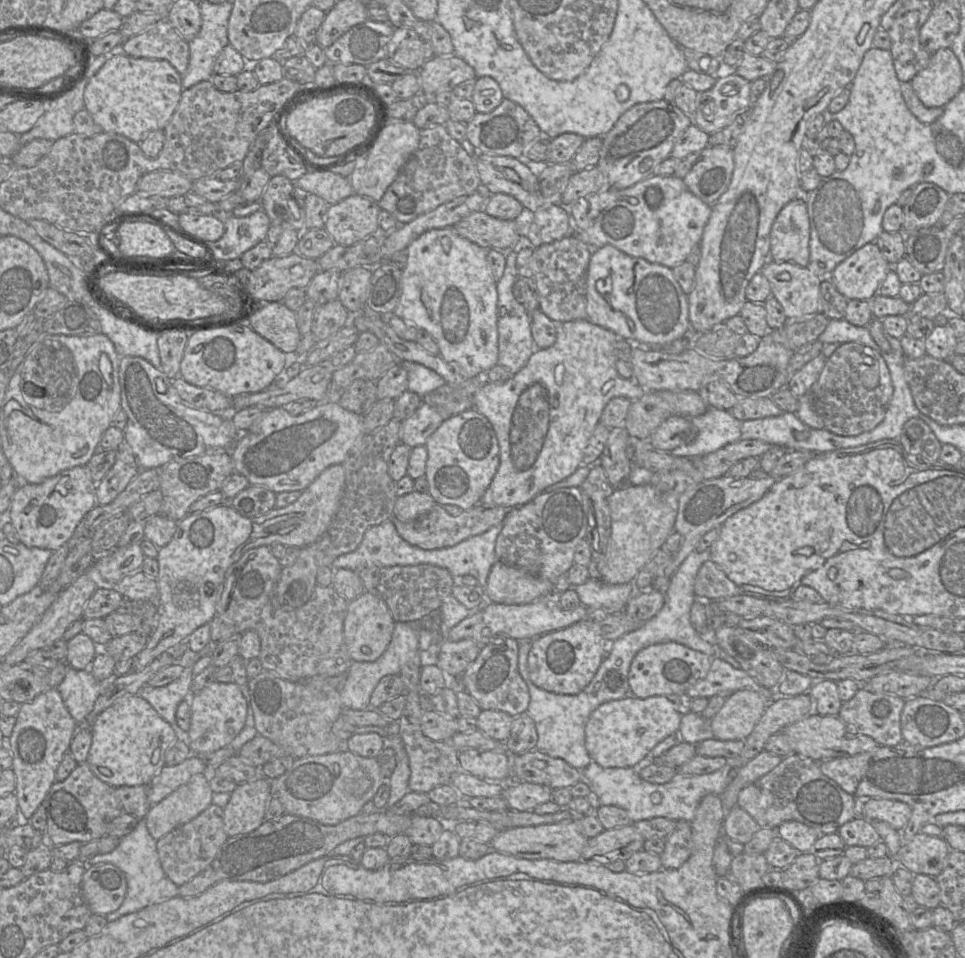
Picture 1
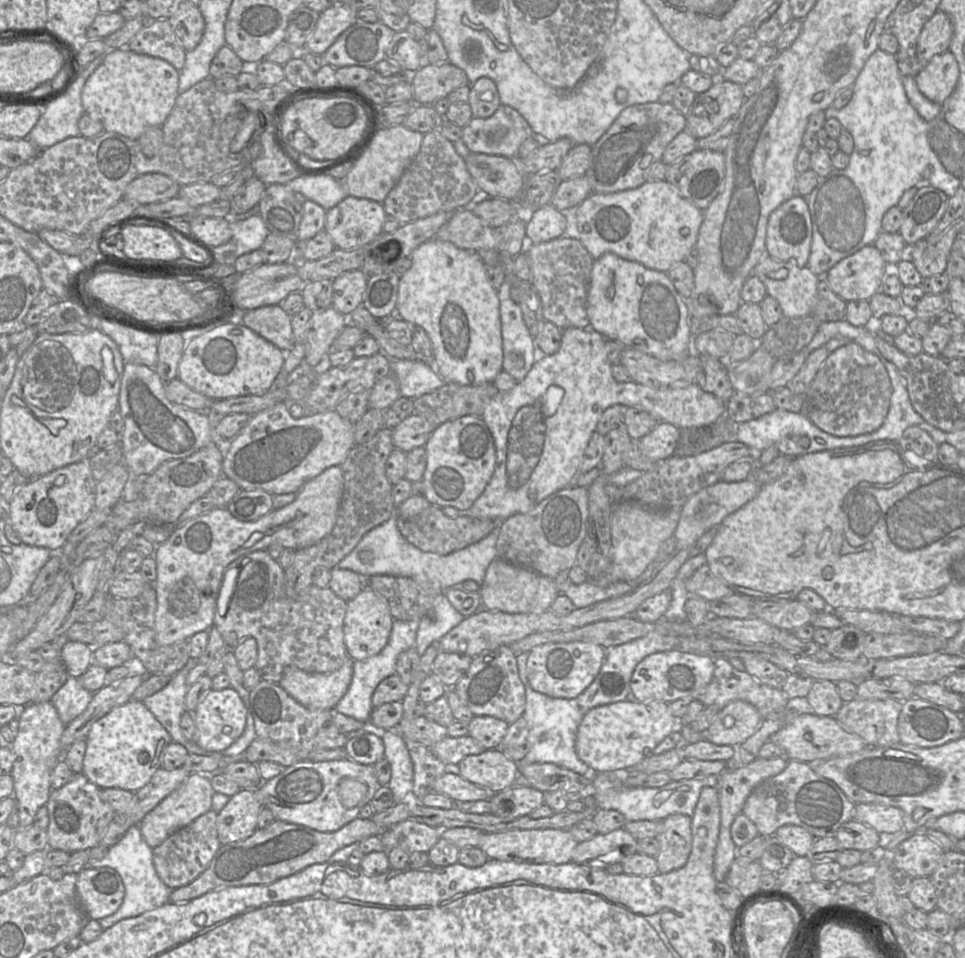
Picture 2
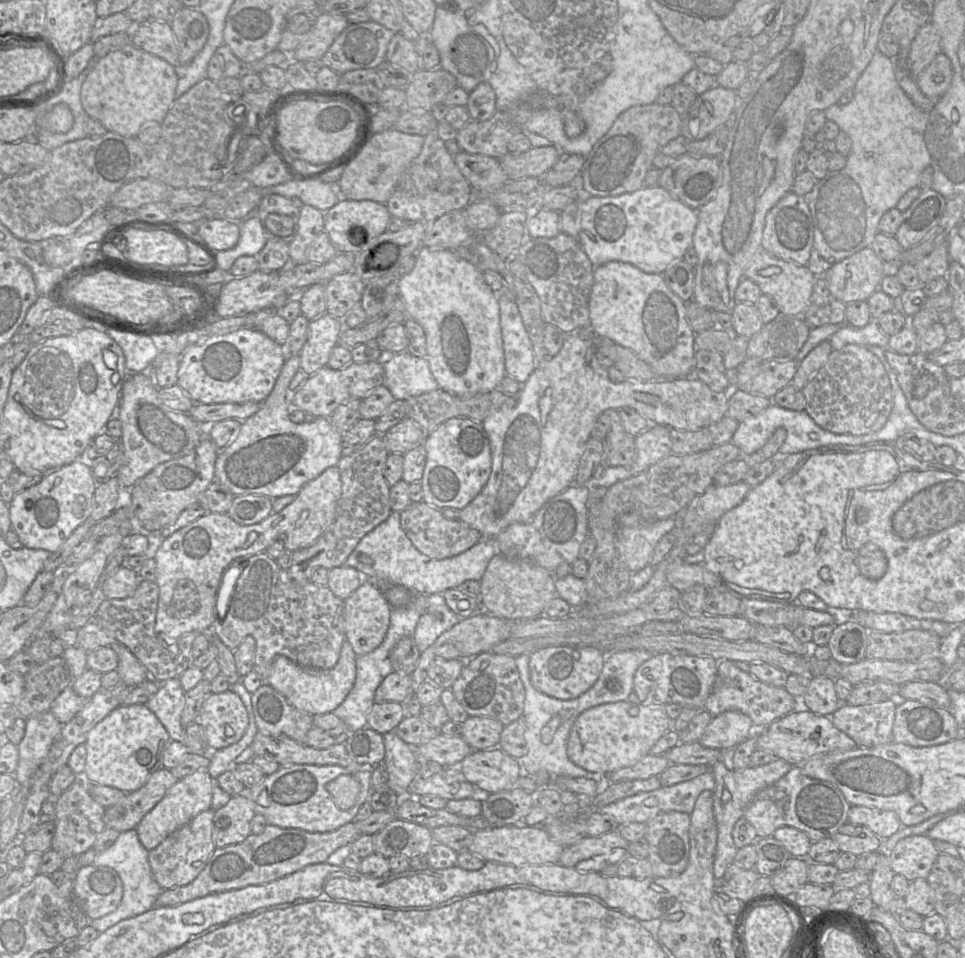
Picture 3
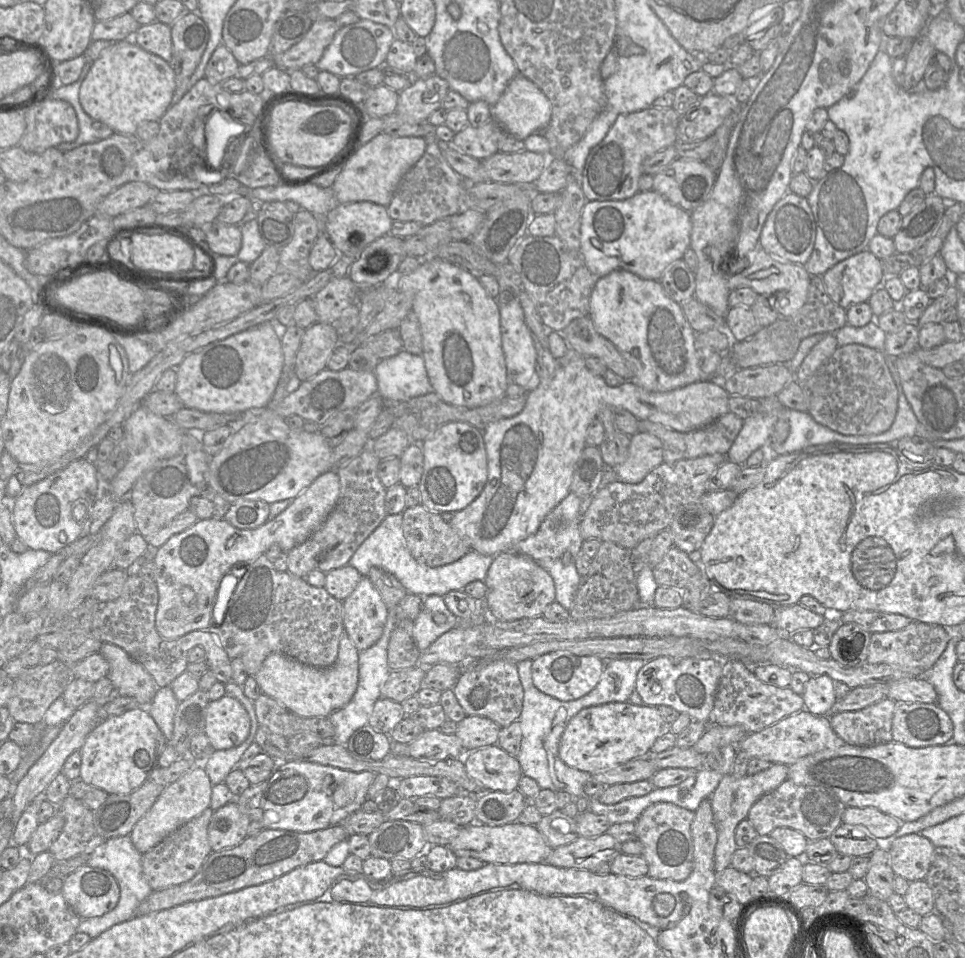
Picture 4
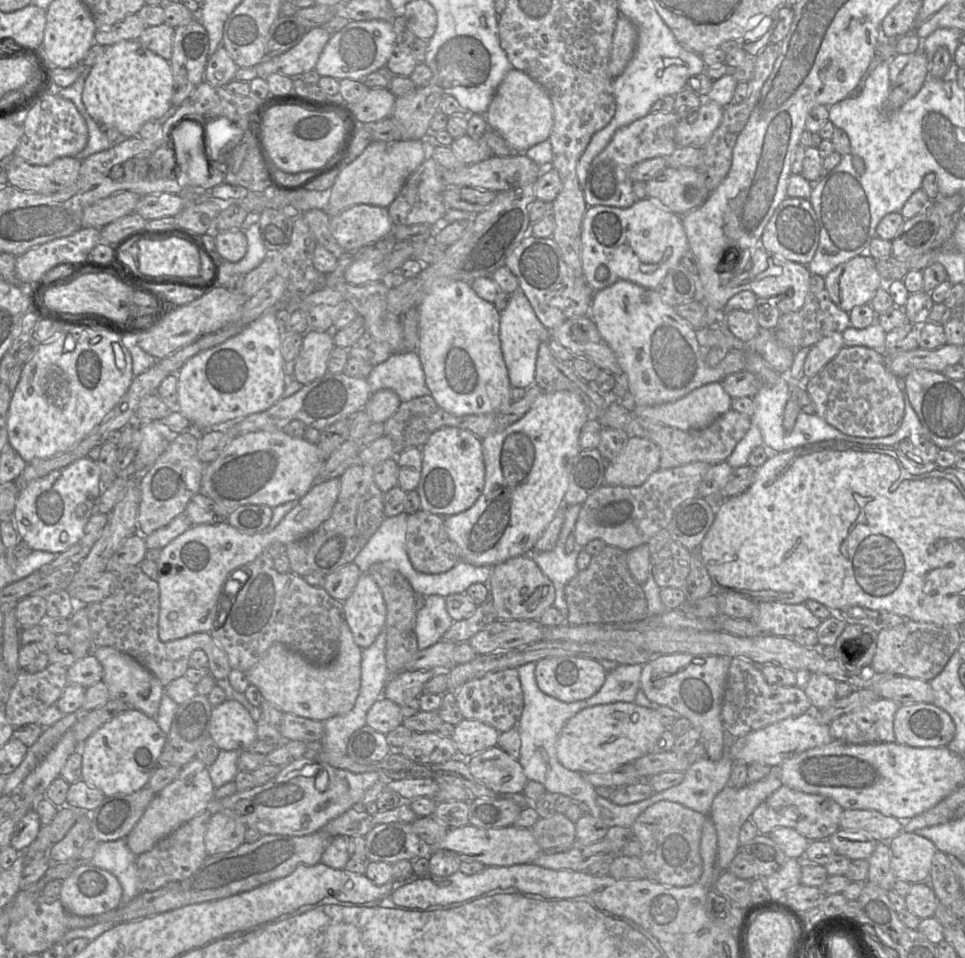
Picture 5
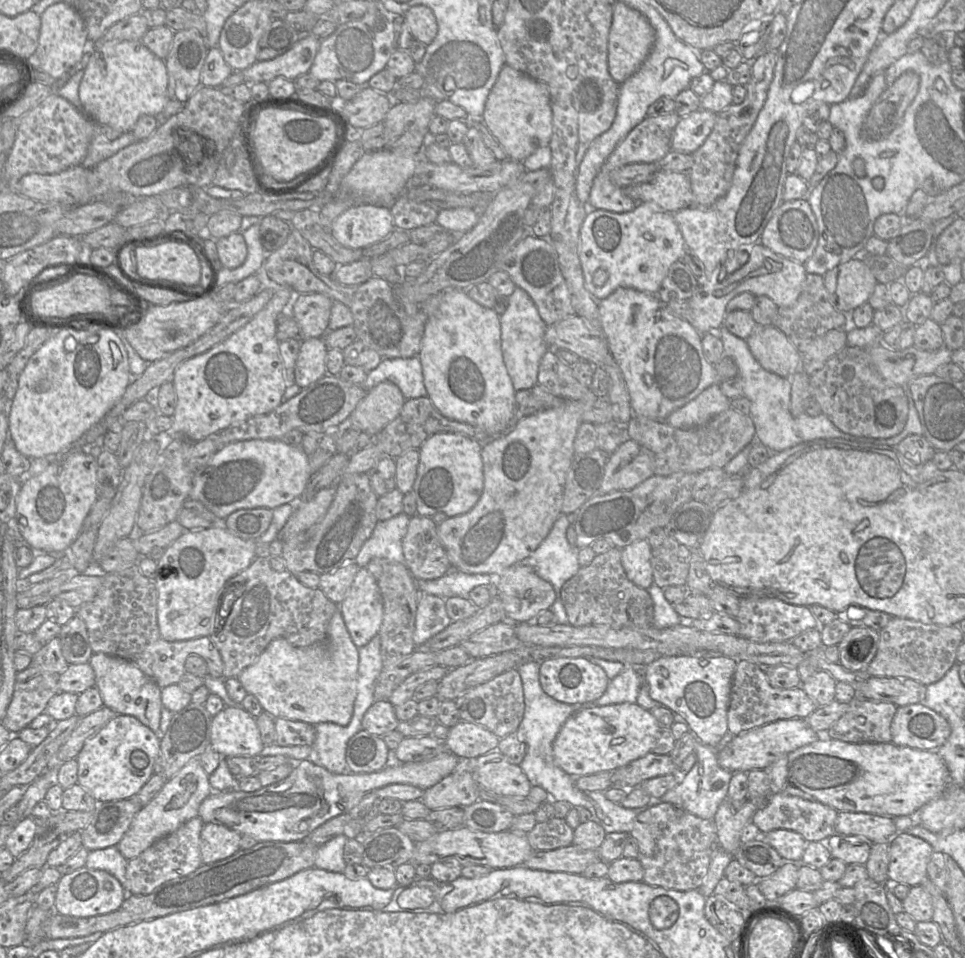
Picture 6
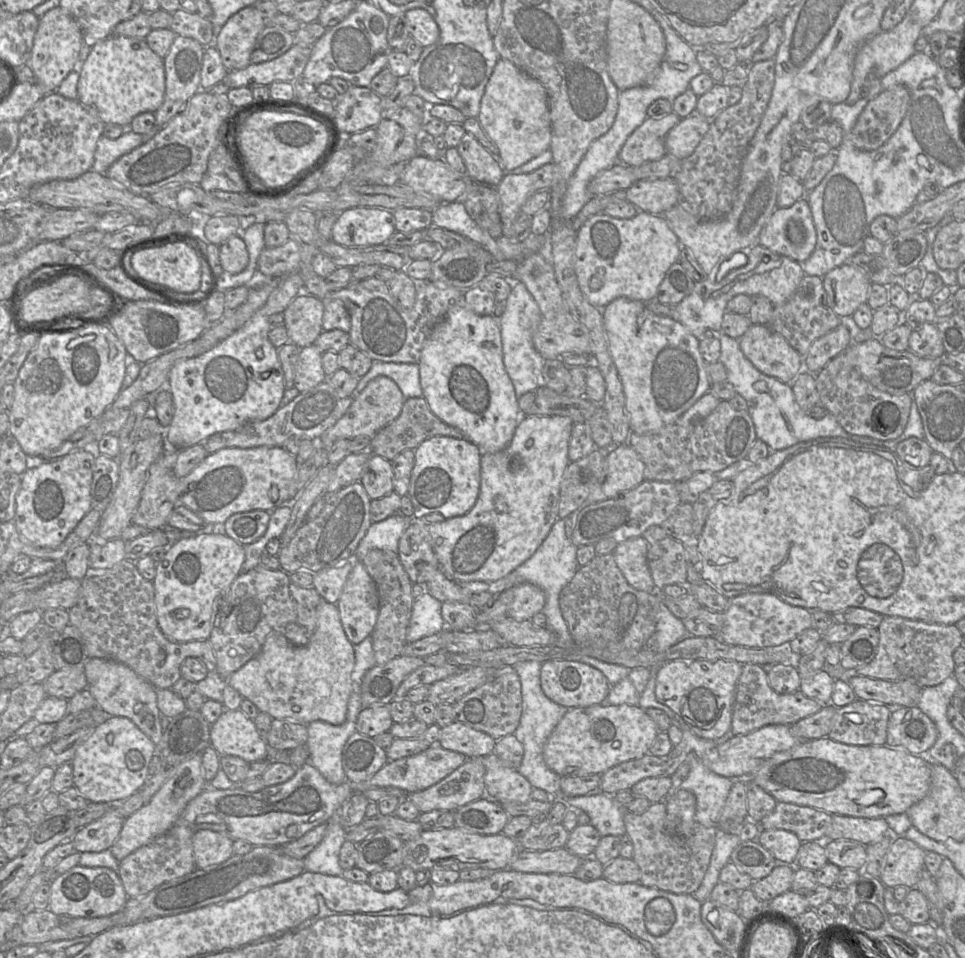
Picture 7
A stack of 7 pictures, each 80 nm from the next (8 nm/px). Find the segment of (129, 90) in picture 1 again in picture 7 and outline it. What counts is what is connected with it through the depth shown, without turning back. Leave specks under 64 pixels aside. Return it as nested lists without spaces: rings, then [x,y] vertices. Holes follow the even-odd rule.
[[[111,35],[91,47],[88,58],[82,64],[77,85],[78,101],[93,108],[105,124],[117,124],[128,128],[133,118],[143,112],[154,113],[162,105],[165,93],[164,58],[159,57],[143,38]]]

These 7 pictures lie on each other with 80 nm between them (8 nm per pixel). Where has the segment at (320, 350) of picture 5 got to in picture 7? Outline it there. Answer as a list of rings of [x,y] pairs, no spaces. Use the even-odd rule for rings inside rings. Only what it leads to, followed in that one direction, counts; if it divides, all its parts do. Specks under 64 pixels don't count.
[[[314,344],[301,348],[295,367],[294,387],[306,392],[327,379],[322,365],[323,353]]]

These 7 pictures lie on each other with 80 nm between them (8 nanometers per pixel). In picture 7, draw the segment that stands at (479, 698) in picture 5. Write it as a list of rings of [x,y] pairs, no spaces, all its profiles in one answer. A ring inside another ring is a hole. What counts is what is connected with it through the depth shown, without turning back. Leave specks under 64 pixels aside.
[[[502,667],[492,679],[460,698],[453,706],[455,721],[485,732],[495,740],[513,734],[522,715],[520,678],[514,667]]]

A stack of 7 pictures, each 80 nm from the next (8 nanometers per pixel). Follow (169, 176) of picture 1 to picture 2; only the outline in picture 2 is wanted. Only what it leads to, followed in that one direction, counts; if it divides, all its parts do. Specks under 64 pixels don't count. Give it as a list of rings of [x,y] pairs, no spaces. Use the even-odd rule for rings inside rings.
[[[148,173],[130,182],[122,199],[139,205],[150,205],[176,197],[180,187],[180,184],[164,174]]]

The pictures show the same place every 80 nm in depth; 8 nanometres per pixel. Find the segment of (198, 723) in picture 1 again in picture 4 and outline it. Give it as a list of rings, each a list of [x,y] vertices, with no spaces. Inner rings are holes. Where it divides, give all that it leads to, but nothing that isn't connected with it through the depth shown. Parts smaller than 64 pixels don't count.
[[[233,696],[210,701],[207,706],[204,733],[215,750],[240,745],[250,732],[250,717],[242,703]]]

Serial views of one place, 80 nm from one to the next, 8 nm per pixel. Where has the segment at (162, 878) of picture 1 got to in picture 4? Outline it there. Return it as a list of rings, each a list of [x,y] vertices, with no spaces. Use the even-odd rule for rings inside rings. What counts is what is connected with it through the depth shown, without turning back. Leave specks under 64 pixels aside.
[[[129,835],[110,838],[94,851],[87,865],[111,873],[118,882],[120,897],[117,905],[111,911],[102,916],[82,919],[77,927],[77,932],[87,933],[91,938],[95,938],[112,926],[135,917],[139,904],[153,891],[143,875],[141,858],[142,854],[134,847]]]

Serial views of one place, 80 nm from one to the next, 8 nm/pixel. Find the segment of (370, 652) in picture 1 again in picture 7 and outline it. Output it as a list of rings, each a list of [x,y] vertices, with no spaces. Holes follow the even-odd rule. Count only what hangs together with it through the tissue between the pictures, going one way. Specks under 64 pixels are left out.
[[[353,559],[353,569],[336,605],[345,634],[353,645],[371,636],[379,614],[379,593],[361,560]]]

